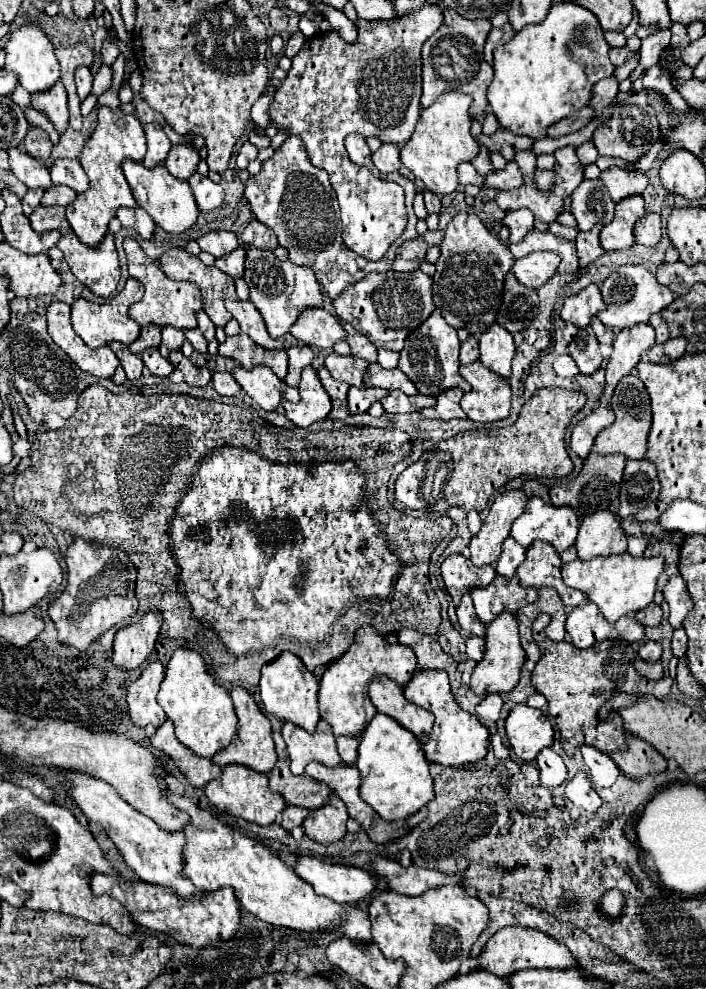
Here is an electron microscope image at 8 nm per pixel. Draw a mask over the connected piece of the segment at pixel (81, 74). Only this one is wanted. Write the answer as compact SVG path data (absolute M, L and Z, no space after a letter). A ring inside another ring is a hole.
M77 67L75 71L75 83L77 83L77 93L79 99L85 101L91 95L91 87L93 87L93 75L87 67Z

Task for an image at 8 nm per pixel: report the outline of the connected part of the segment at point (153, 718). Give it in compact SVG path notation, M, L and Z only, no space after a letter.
M159 661L149 663L149 667L141 673L141 677L129 685L127 703L129 715L137 727L159 727L165 723L167 715L163 715L161 705L157 703L159 685L165 677L165 669Z

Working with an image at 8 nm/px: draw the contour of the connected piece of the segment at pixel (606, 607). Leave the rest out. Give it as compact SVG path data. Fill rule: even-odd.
M629 553L611 555L611 557L595 557L591 561L575 559L561 567L561 575L565 585L573 589L581 589L589 595L593 603L597 603L599 611L605 615L609 623L615 623L619 617L635 613L647 607L653 601L657 577L663 571L663 557L631 557Z

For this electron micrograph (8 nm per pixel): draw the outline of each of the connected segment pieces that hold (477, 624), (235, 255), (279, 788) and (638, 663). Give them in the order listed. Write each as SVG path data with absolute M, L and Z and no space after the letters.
M463 595L461 605L457 607L457 617L459 617L459 625L461 629L465 629L471 635L477 637L485 637L485 625L479 621L475 609L473 609L473 601L469 595Z
M239 247L231 255L225 255L223 259L217 259L215 267L221 269L223 273L231 275L231 277L241 277L243 271L245 271L245 255L247 255L247 249Z
M273 733L273 741L277 747L279 761L275 769L269 773L269 789L273 793L283 795L287 805L297 805L305 809L319 809L327 805L331 789L317 783L315 779L309 779L307 775L301 775L301 777L293 775L289 769L289 755L281 733Z
M635 657L635 661L633 661L633 665L635 665L635 669L639 671L639 675L643 675L643 677L647 677L647 679L661 679L663 677L663 667L661 667L661 663L643 663L639 657Z

